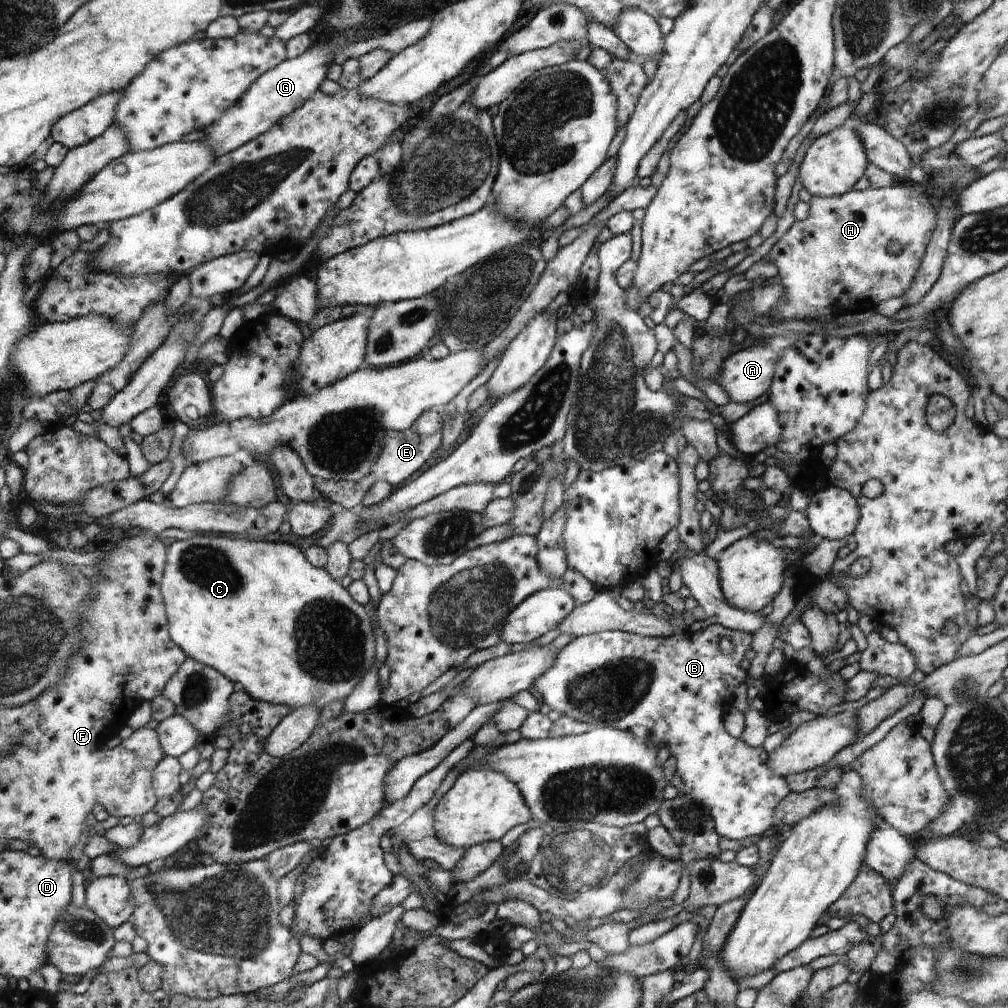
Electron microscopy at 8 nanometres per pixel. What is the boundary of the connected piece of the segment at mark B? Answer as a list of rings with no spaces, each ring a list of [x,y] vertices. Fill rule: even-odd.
[[[712,624],[706,629],[696,632],[696,634],[685,632],[684,634],[672,634],[668,637],[643,637],[628,631],[602,631],[591,635],[582,635],[574,638],[557,653],[554,666],[550,668],[549,672],[544,672],[540,678],[534,680],[534,684],[530,686],[529,692],[533,691],[534,687],[536,687],[536,692],[542,696],[541,705],[548,705],[551,710],[558,710],[558,712],[561,712],[564,716],[571,716],[574,720],[580,720],[580,722],[584,721],[591,729],[600,727],[617,728],[624,732],[630,732],[632,736],[640,738],[642,742],[649,742],[657,749],[668,745],[670,756],[672,756],[674,762],[676,762],[677,772],[683,779],[683,794],[690,796],[696,804],[700,804],[700,806],[704,806],[704,808],[708,810],[710,818],[714,820],[715,831],[719,836],[735,841],[752,837],[758,839],[762,835],[769,834],[773,831],[772,816],[774,816],[774,810],[778,808],[780,800],[790,792],[790,788],[785,778],[780,778],[780,776],[770,770],[770,766],[768,766],[767,763],[768,753],[761,746],[748,746],[748,744],[741,739],[730,736],[725,729],[724,707],[739,705],[741,702],[738,684],[744,682],[748,674],[746,674],[747,670],[742,670],[740,662],[744,660],[746,652],[750,650],[750,642],[752,642],[751,633],[731,631],[728,628],[722,627],[720,624]],[[720,632],[722,632],[722,637],[734,641],[735,649],[732,654],[722,654],[722,652],[720,652],[720,648],[718,648]]]

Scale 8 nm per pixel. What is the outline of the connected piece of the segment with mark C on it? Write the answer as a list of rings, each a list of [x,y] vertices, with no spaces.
[[[194,534],[189,539],[176,541],[169,547],[169,560],[162,594],[166,599],[170,617],[170,632],[174,642],[184,648],[189,658],[202,661],[204,664],[217,668],[222,674],[230,677],[239,688],[243,688],[253,700],[270,702],[270,704],[284,704],[291,709],[302,706],[314,706],[322,709],[326,704],[344,700],[354,690],[362,676],[374,666],[374,650],[376,637],[372,629],[372,622],[366,608],[350,596],[339,581],[334,580],[325,568],[316,568],[308,560],[304,560],[302,552],[289,543],[254,541],[251,539],[232,539],[230,536],[208,536]]]

